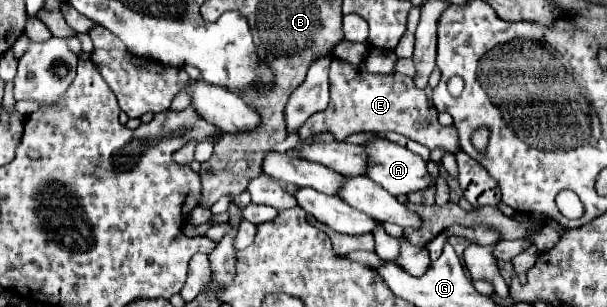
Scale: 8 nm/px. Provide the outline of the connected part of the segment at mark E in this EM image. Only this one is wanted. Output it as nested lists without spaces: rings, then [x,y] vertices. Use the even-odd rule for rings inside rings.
[[[333,59],[331,71],[329,71],[329,83],[331,83],[331,101],[327,111],[319,111],[307,119],[307,123],[299,129],[299,137],[315,137],[323,131],[329,131],[335,135],[337,141],[343,141],[345,137],[353,133],[379,133],[379,131],[395,131],[399,135],[405,135],[427,149],[443,149],[449,153],[457,153],[459,137],[453,125],[443,127],[437,123],[437,109],[429,103],[425,91],[417,89],[413,85],[413,79],[401,73],[395,75],[371,75],[365,71],[363,65],[351,65],[341,59]]]

